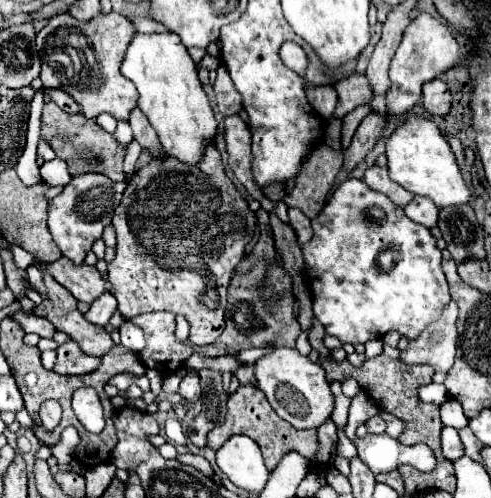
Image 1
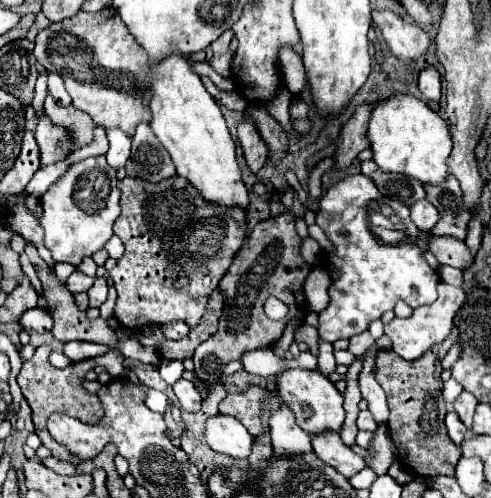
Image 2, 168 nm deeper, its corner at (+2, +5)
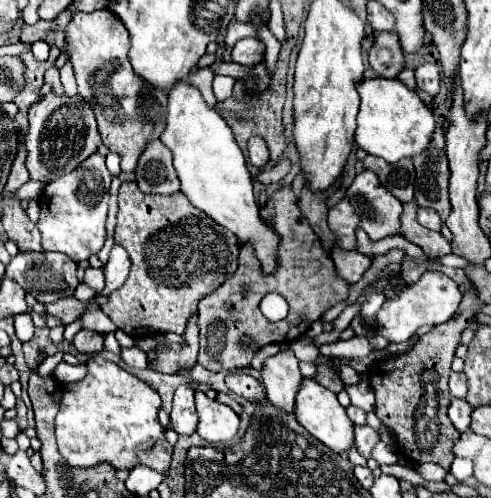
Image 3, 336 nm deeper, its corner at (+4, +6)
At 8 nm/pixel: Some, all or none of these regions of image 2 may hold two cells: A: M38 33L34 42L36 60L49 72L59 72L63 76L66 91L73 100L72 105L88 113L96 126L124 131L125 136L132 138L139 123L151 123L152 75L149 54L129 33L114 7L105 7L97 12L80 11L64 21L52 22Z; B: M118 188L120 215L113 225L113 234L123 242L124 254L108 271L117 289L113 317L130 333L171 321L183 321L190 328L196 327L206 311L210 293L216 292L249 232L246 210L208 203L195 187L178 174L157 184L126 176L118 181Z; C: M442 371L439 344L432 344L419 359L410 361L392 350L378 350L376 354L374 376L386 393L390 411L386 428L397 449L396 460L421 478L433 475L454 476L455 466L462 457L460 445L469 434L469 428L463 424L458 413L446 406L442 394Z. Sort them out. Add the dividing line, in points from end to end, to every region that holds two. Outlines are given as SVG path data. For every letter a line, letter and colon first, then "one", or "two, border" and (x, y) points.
A: one
B: one
C: two, border (449, 409), (446, 412), (444, 424), (449, 437), (459, 445)

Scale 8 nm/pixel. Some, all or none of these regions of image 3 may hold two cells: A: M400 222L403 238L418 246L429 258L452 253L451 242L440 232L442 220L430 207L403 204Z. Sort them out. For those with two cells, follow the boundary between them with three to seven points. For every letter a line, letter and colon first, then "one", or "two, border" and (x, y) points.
A: two, border (418, 206), (415, 213), (416, 219), (424, 227), (439, 231)

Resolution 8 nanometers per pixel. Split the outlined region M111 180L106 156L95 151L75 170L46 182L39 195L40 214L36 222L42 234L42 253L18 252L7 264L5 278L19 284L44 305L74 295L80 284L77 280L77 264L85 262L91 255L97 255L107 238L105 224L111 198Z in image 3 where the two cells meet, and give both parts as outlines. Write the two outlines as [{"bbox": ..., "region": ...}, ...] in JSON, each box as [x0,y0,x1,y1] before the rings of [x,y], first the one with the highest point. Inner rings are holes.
[{"bbox":[36,151,111,264],"region":[[[95,151],[75,170],[46,182],[44,190],[39,195],[40,214],[36,222],[42,234],[42,251],[66,254],[73,262],[79,264],[102,250],[107,238],[105,224],[111,198],[111,180],[106,156]]]},{"bbox":[5,251,80,305],"region":[[[44,251],[42,253],[18,252],[7,264],[5,278],[13,280],[23,290],[32,294],[37,302],[46,305],[52,304],[59,298],[74,295],[77,285],[80,284],[77,280],[77,267],[76,262],[66,254]]]}]

